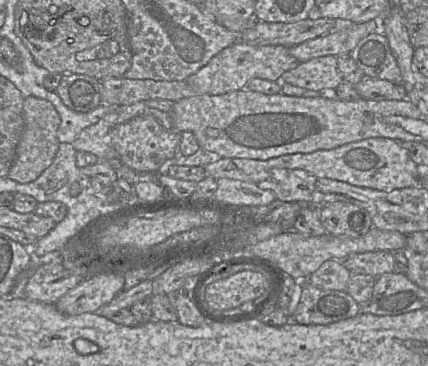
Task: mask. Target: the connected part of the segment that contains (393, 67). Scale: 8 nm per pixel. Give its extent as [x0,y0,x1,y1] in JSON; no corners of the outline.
[349,34,402,84]

